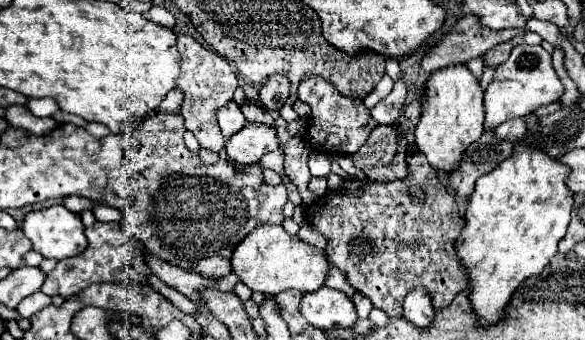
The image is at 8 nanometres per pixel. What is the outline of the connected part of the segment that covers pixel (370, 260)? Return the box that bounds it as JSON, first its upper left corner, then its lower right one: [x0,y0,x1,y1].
[306,145,468,317]

